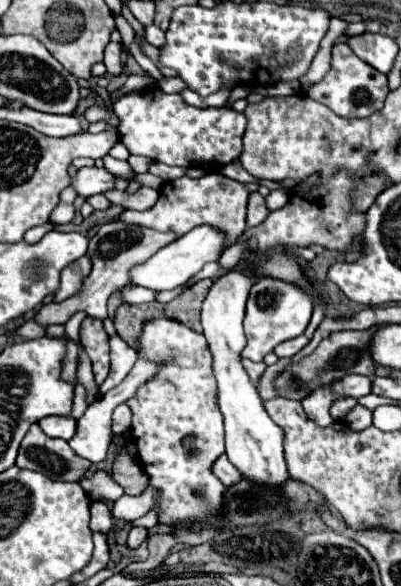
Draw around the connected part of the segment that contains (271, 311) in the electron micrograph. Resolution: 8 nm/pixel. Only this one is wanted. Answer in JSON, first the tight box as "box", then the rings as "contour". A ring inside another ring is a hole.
{"box":[242,278,312,362],"contour":[[[268,278],[256,280],[246,302],[244,332],[246,332],[248,344],[242,356],[254,362],[262,362],[264,356],[272,352],[280,342],[304,334],[310,322],[310,316],[312,316],[312,298],[310,294],[302,292],[302,288],[294,284],[282,284],[280,280],[268,280]]]}

